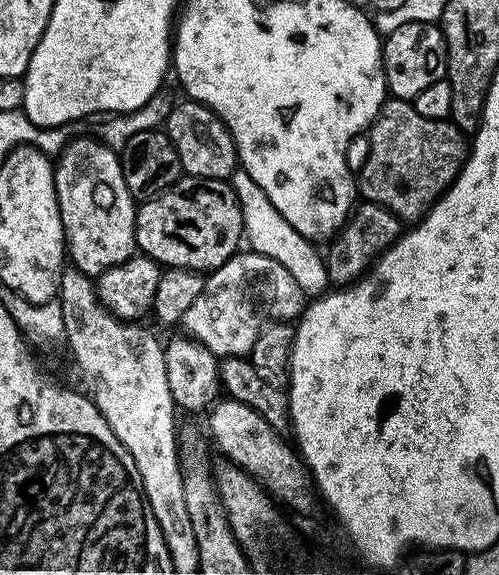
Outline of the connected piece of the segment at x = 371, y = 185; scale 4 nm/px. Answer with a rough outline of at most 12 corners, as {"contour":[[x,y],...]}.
{"contour":[[387,99],[357,192],[417,223],[458,178],[467,138]]}

